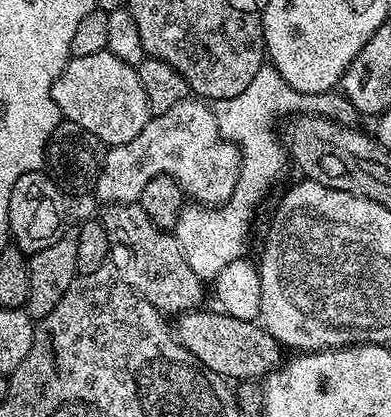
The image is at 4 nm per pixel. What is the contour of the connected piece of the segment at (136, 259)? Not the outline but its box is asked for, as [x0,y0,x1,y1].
[101,202,204,316]

